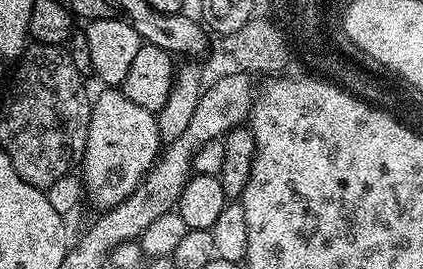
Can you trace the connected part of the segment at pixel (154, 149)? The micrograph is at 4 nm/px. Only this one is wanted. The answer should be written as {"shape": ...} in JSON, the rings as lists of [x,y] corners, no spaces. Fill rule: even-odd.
{"shape":[[[101,90],[92,101],[93,109],[87,126],[87,146],[79,165],[84,195],[97,210],[114,208],[141,185],[153,167],[163,145],[156,125],[156,115],[135,106],[119,90]]]}

